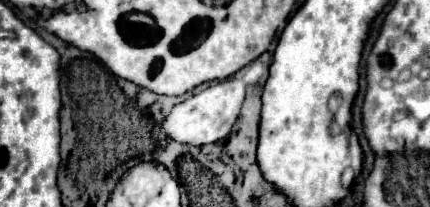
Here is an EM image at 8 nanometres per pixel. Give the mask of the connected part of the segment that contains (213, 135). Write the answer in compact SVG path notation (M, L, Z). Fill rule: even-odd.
M224 79L218 83L212 83L198 95L192 95L186 101L174 105L170 115L162 121L162 129L164 129L166 137L170 137L178 143L194 145L194 147L222 141L228 137L234 121L240 115L240 107L244 103L244 93L246 93L246 85L240 79Z

